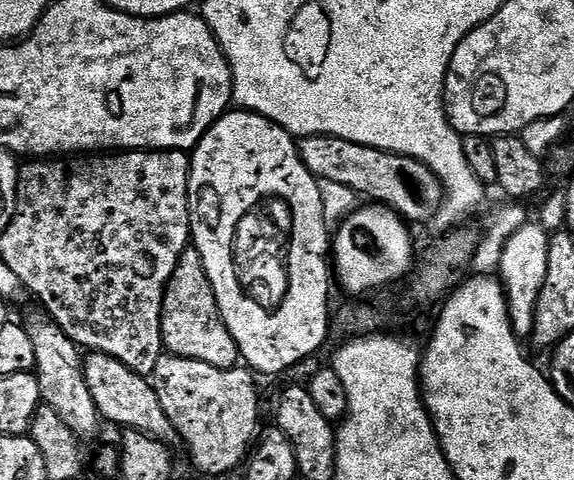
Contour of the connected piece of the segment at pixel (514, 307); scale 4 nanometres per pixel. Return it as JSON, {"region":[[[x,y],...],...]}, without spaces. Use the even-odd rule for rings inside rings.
{"region":[[[529,221],[522,229],[518,229],[512,234],[510,241],[506,241],[500,258],[498,278],[504,285],[504,296],[508,298],[512,332],[517,337],[531,336],[534,329],[538,297],[542,293],[542,285],[546,281],[549,238],[549,232],[545,231],[539,222]]]}

